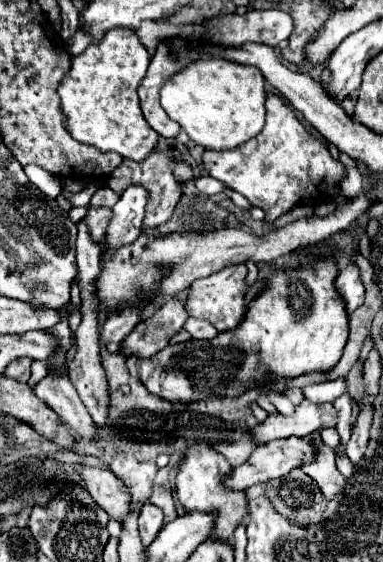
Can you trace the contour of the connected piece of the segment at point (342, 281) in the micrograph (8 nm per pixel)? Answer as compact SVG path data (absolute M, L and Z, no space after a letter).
M350 263L346 271L340 271L336 279L336 289L344 297L348 313L352 313L356 307L364 303L364 285L360 281L360 271L354 263Z

